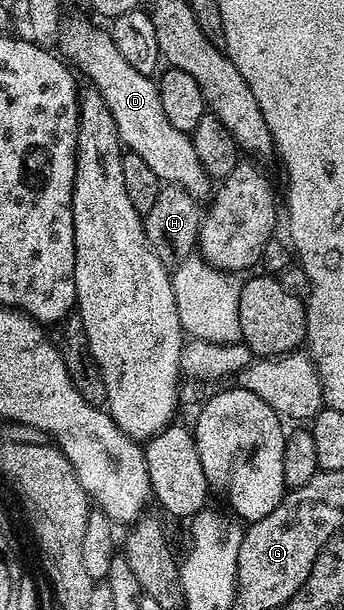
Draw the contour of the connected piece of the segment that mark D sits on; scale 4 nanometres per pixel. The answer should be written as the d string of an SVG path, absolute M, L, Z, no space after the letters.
M80 16L65 19L60 25L58 52L73 69L84 71L92 79L91 87L102 94L110 114L114 114L114 126L118 126L121 145L127 151L138 154L164 184L177 184L197 198L209 195L210 177L202 170L198 154L194 154L191 135L174 130L170 118L166 118L166 110L162 110L159 83L152 76L138 74L122 58L118 46L114 46L111 31L104 29L103 32Z

